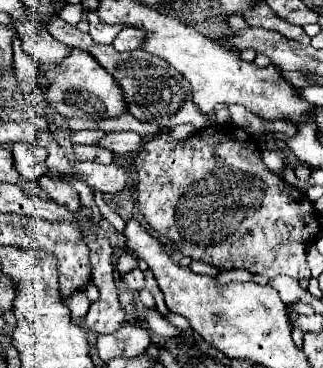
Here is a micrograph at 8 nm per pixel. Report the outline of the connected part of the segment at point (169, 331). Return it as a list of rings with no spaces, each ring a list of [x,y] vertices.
[[[147,310],[147,314],[145,314],[145,320],[147,320],[147,324],[149,324],[149,328],[153,330],[153,332],[157,332],[159,336],[163,336],[163,338],[173,338],[173,336],[183,336],[183,332],[179,330],[179,328],[175,328],[173,324],[169,324],[157,310]]]

